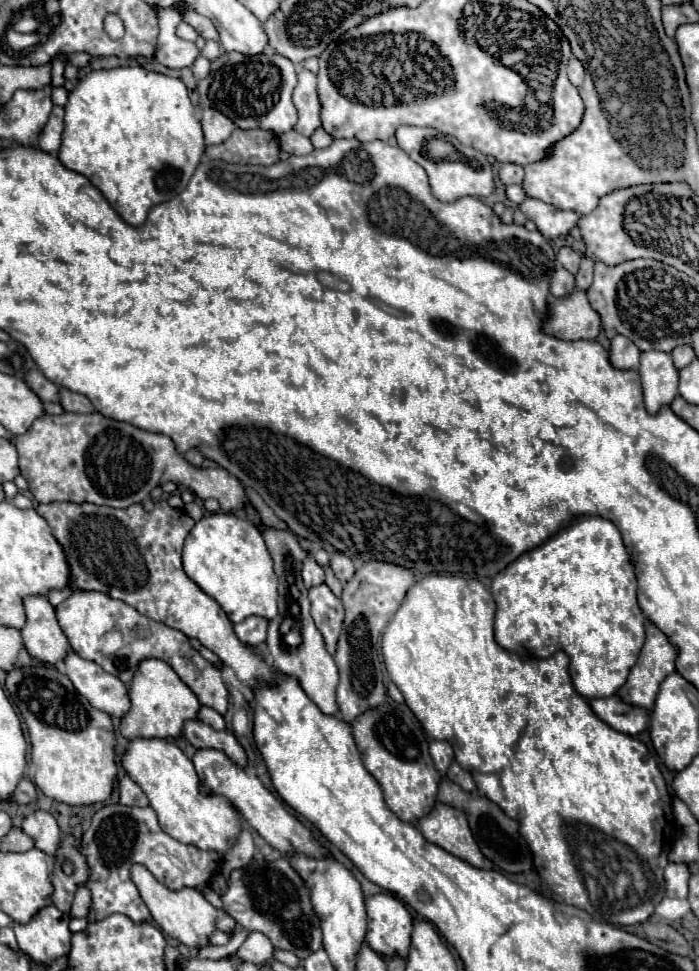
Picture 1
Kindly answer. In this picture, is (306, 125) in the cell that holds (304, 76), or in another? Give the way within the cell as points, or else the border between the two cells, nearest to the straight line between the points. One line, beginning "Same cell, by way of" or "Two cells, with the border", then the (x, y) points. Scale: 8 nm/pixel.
Same cell, by way of (300, 101)

